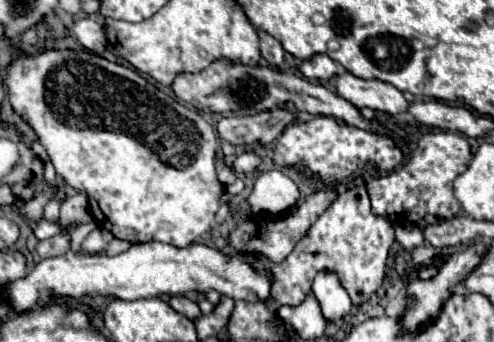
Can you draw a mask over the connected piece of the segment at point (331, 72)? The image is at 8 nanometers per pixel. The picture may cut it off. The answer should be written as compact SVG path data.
M314 55L312 59L300 61L298 69L310 81L312 79L332 79L338 71L338 67L334 65L334 61L328 55Z

